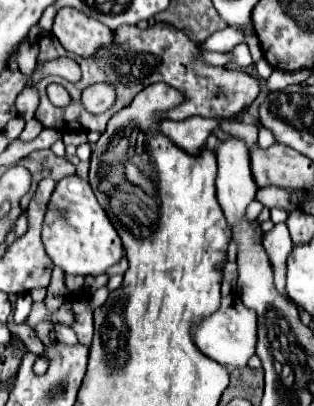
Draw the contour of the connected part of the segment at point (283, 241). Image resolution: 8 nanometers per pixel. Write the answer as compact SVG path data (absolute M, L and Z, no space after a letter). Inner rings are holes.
M275 226L273 232L265 234L263 238L263 246L269 254L269 260L274 270L274 285L277 291L287 296L286 285L286 260L289 252L293 250L293 242L289 236L287 226Z

